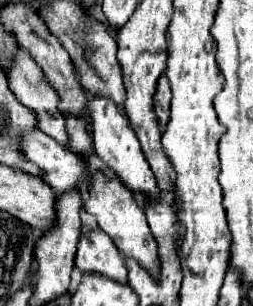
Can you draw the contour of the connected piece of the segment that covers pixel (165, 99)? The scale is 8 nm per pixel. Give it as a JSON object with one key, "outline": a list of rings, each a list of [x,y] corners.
{"outline":[[[165,75],[159,77],[157,91],[155,91],[155,97],[153,97],[153,105],[155,105],[155,113],[159,117],[159,125],[163,129],[169,121],[169,105],[171,105],[171,87],[169,87],[169,81],[167,81]]]}

